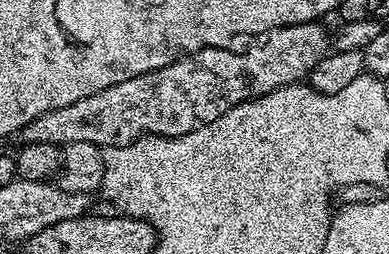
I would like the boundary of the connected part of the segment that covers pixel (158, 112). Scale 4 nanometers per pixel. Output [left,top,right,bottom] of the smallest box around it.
[19,21,331,148]

